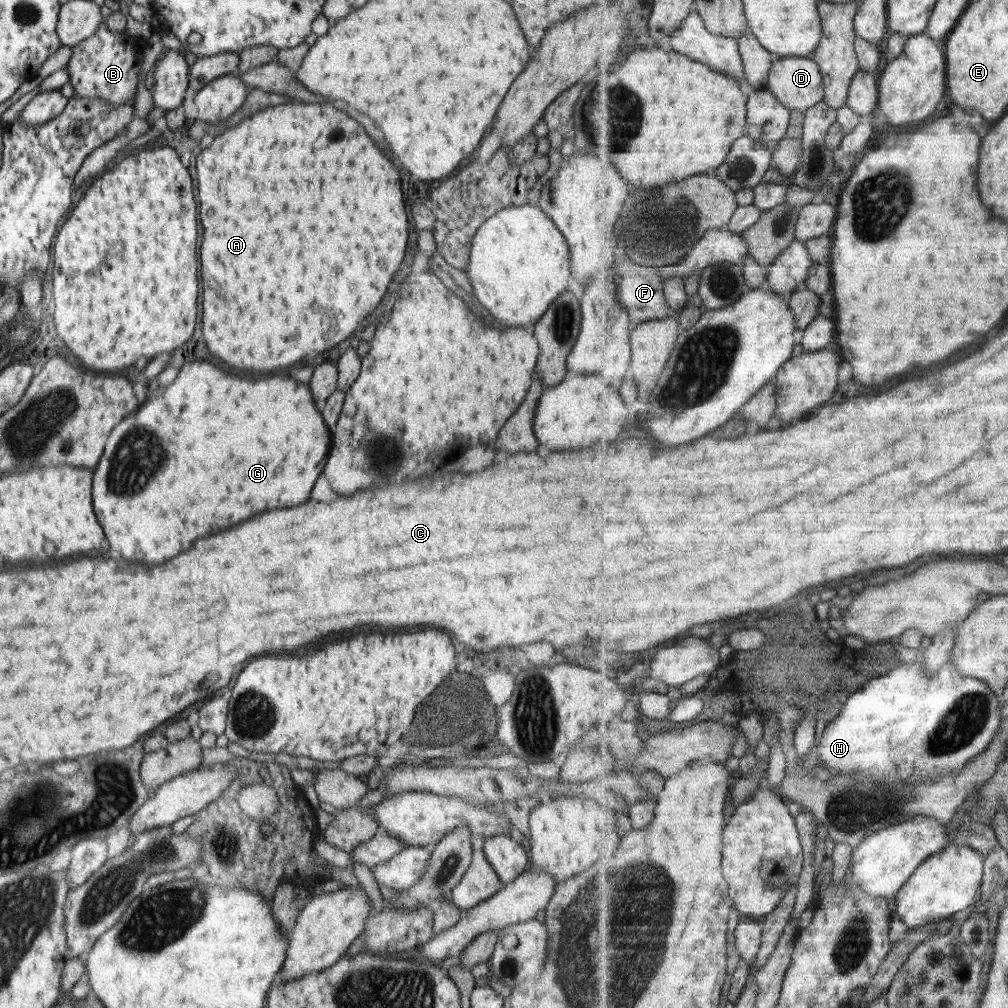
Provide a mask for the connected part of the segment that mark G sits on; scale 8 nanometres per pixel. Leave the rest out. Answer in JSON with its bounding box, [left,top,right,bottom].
[91,362,332,562]

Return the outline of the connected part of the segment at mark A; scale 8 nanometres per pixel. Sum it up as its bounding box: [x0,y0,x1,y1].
[196,101,408,370]

